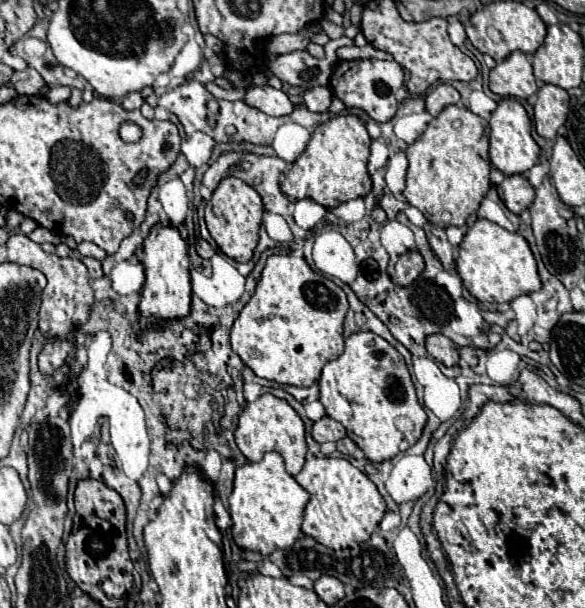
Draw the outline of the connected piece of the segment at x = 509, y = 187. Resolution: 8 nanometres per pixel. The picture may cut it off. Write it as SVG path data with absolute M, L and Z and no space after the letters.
M522 174L504 176L504 182L498 186L498 194L506 208L514 214L520 214L534 202L534 188Z

